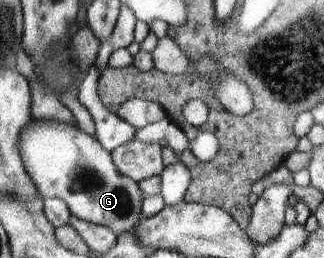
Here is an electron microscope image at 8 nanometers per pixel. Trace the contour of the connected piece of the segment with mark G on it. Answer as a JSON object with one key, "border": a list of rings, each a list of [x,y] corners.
{"border":[[[33,120],[33,123],[29,123],[29,127],[25,127],[24,135],[21,135],[20,149],[25,169],[31,175],[35,188],[41,191],[41,195],[45,198],[59,197],[65,201],[73,216],[109,227],[119,236],[136,230],[141,219],[145,219],[143,201],[145,201],[146,194],[141,189],[141,185],[135,179],[121,173],[113,160],[112,153],[103,147],[95,137],[81,131],[78,126],[73,127],[73,125],[61,123],[61,121]]]}

